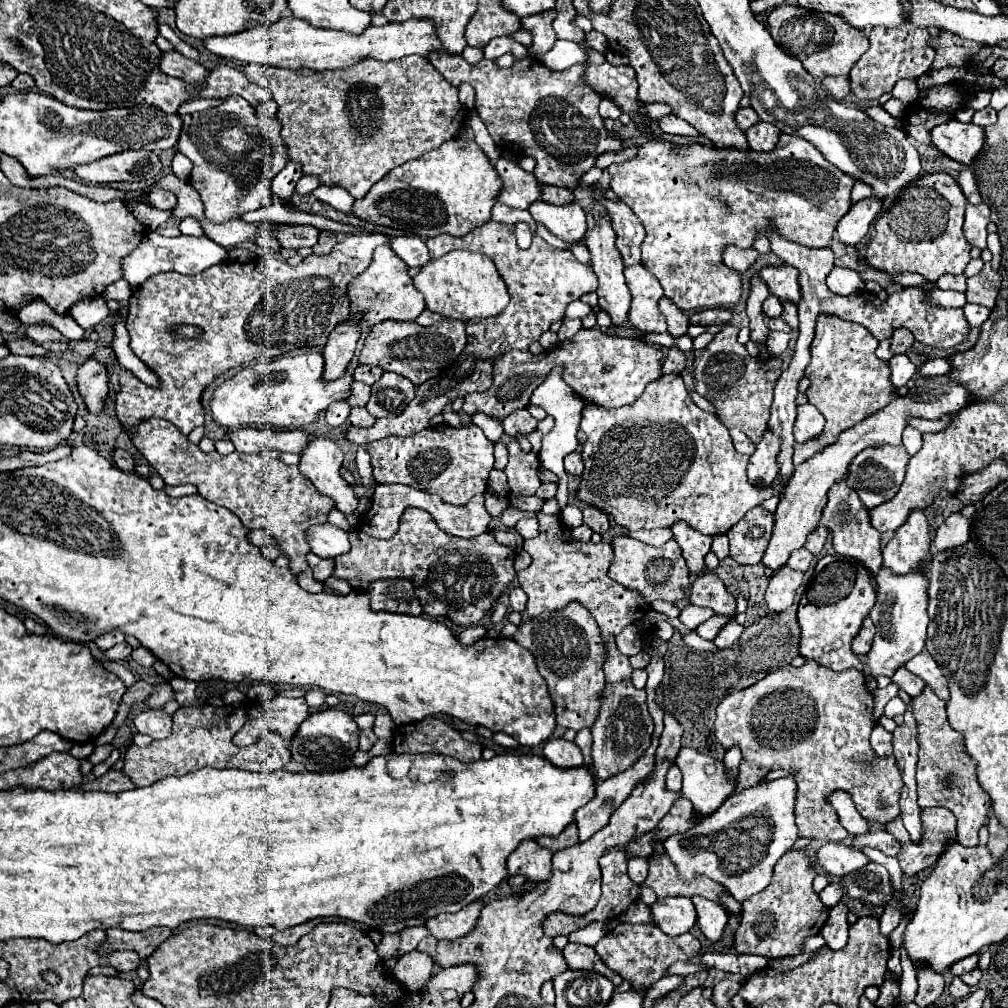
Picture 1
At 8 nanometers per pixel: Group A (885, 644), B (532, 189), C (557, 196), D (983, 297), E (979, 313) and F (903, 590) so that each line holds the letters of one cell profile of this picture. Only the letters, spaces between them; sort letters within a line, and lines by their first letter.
A F
B
C
D
E

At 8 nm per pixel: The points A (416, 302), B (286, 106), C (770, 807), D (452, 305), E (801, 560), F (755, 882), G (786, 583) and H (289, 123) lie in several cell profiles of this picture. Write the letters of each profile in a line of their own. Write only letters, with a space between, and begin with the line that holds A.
A
B H
C F
D
E
G

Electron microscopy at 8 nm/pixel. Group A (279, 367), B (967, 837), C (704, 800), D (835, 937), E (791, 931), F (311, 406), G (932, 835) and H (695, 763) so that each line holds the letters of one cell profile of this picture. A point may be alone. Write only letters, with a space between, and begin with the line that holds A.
A F
B
C H
D
E
G

